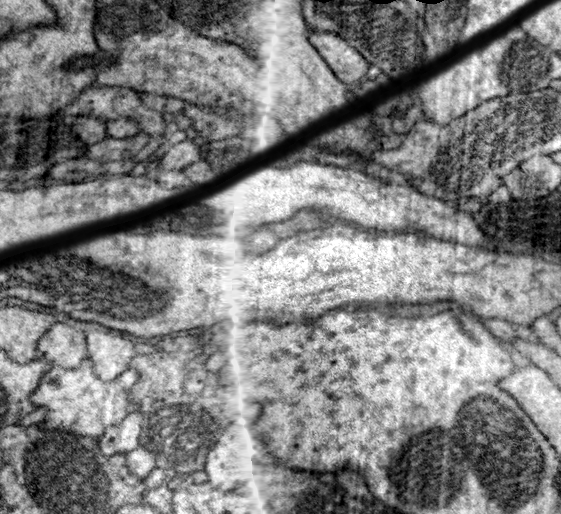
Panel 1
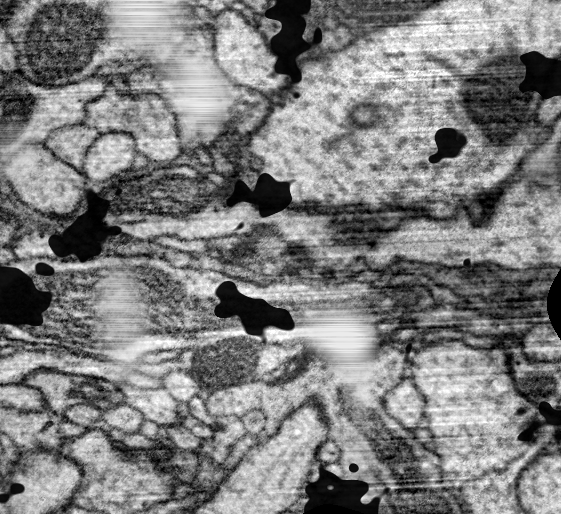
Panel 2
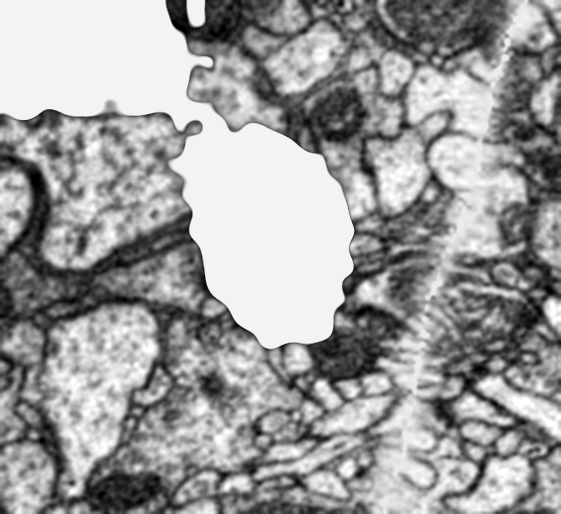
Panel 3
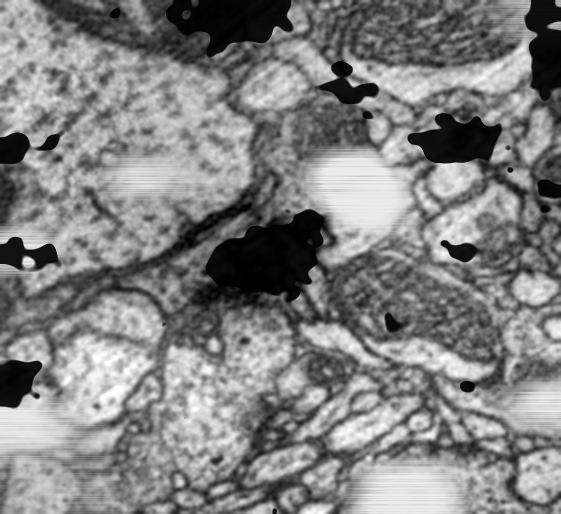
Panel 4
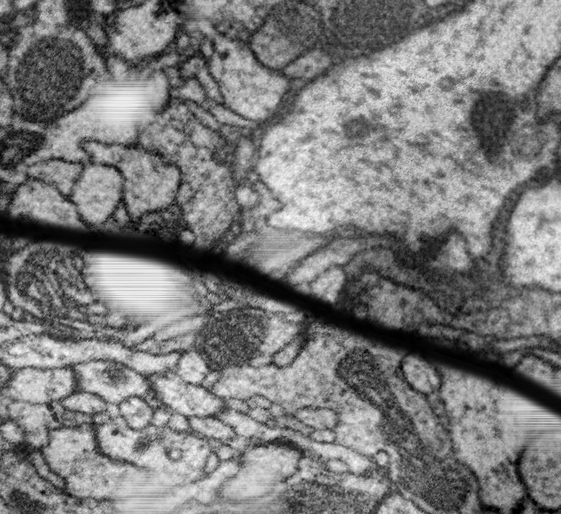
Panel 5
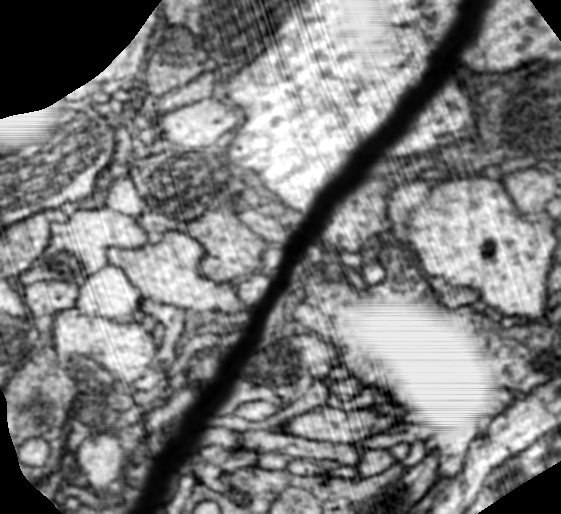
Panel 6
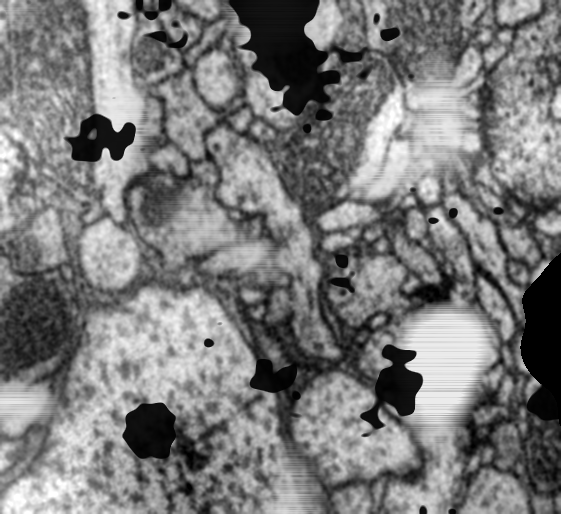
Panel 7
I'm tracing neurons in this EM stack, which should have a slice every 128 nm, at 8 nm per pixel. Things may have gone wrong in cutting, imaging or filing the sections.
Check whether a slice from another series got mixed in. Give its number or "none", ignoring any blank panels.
none

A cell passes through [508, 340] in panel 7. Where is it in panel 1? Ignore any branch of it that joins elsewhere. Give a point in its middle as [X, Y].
[110, 148]

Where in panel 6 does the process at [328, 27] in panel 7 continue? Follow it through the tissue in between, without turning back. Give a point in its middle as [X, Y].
[101, 457]

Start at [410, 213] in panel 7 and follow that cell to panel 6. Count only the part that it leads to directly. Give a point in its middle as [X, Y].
[350, 386]

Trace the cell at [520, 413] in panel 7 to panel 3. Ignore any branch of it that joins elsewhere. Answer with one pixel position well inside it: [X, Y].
[204, 485]

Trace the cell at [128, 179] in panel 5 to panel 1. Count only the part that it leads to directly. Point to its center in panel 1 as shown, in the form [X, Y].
[77, 401]

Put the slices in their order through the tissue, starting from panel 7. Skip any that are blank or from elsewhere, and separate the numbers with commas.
7, 4, 6, 3, 5, 2, 1

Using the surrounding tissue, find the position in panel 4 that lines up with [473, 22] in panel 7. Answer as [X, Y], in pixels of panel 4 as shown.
[529, 432]

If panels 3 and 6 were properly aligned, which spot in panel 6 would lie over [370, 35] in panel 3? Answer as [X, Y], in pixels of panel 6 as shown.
[107, 137]

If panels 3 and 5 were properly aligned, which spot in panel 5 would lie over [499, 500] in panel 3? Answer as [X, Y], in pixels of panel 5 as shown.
[62, 479]

